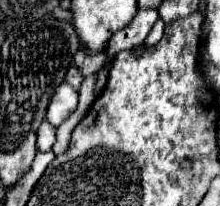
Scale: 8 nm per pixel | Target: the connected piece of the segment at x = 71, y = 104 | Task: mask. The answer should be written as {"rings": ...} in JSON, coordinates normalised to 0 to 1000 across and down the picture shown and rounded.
{"rings":[[[277,403],[232,490],[223,490],[223,519],[214,519],[214,549],[205,549],[205,587],[223,587],[241,617],[268,617],[350,519],[350,442],[314,413],[314,403]]]}

